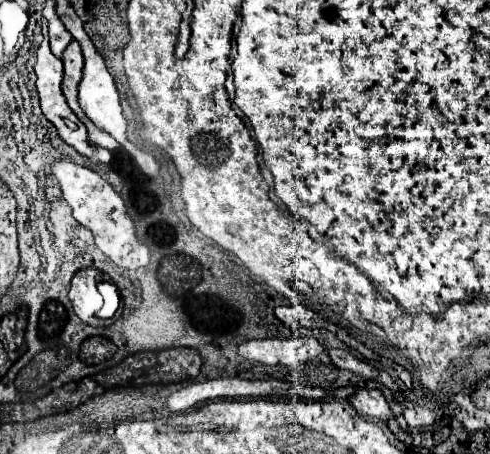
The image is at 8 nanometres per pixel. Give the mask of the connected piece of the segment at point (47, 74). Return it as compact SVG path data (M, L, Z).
M47 38L41 42L41 46L39 46L39 50L37 50L35 74L37 74L37 82L35 82L35 86L37 86L39 98L41 98L41 110L43 110L45 118L57 128L59 136L61 136L69 146L73 146L79 154L87 156L89 160L101 162L101 164L109 164L111 158L113 158L113 154L111 154L109 150L105 150L105 148L101 148L101 146L89 142L89 138L87 138L87 130L85 130L83 122L69 110L69 106L67 106L67 102L65 102L65 96L63 96L63 92L61 92L61 82L63 82L63 62L61 62L59 58L53 56Z

